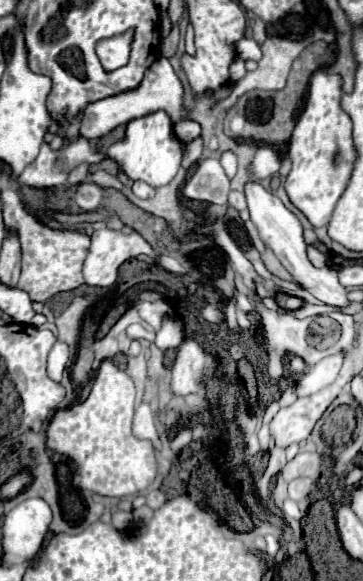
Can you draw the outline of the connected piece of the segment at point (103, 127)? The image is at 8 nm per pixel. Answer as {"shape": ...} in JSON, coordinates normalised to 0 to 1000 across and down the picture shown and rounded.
{"shape":[[[435,100],[402,120],[402,131],[375,155],[336,158],[336,162],[320,162],[320,165],[303,165],[303,169],[242,179],[242,186],[231,189],[231,200],[226,200],[220,231],[231,238],[264,241],[264,238],[281,238],[287,231],[298,231],[303,224],[314,224],[331,213],[347,213],[364,203],[386,203],[386,200],[402,200],[402,196],[430,193],[430,189],[452,189],[468,200],[474,210],[496,210],[496,207],[518,203],[518,189],[507,182],[507,148],[501,148],[496,134],[485,131],[479,117],[468,114],[468,107],[457,100]]]}

